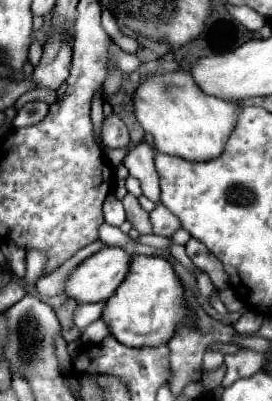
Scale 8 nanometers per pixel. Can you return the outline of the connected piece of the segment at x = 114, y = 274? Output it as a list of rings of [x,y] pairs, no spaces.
[[[104,247],[82,261],[66,281],[66,295],[78,303],[106,301],[126,279],[132,255],[120,247]]]

